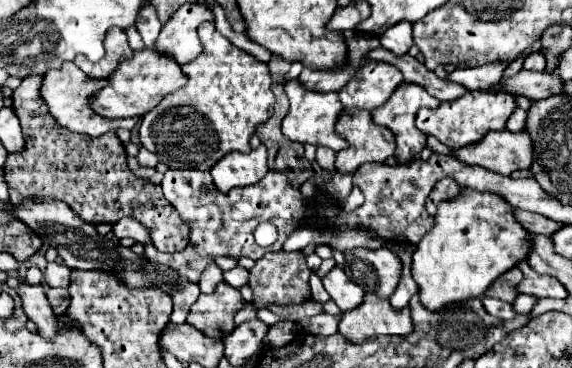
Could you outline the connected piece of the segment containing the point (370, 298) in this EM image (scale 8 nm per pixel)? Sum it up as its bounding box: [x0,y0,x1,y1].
[339,294,413,342]

